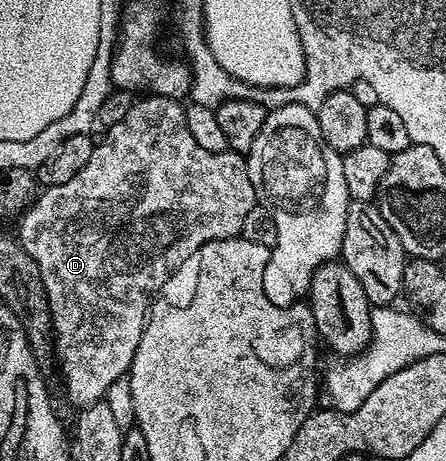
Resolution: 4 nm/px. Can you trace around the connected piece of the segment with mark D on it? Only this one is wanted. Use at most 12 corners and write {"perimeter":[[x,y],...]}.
{"perimeter":[[145,95],[19,217],[75,406],[258,203]]}

